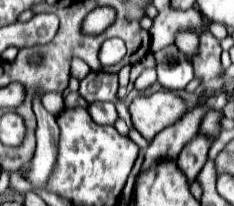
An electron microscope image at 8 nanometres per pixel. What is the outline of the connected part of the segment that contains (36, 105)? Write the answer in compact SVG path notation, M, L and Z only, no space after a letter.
M40 93L32 99L32 111L36 115L36 153L32 157L32 167L28 173L28 181L36 189L44 189L52 167L56 163L56 141L58 141L58 125L56 117L48 113L40 103Z

